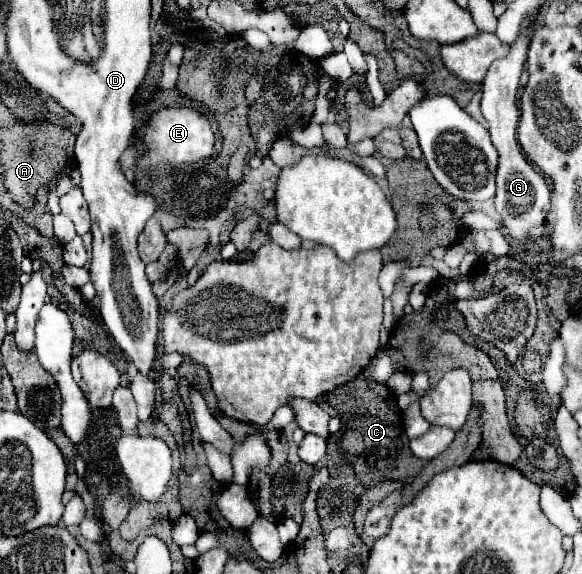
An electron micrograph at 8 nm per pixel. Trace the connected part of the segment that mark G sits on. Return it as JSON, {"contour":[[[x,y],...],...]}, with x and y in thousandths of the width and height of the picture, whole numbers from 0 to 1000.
{"contour":[[[911,45],[900,49],[897,63],[880,77],[876,98],[849,105],[842,115],[835,139],[828,143],[828,199],[838,209],[838,226],[849,258],[859,268],[856,279],[856,303],[852,303],[852,341],[849,341],[849,359],[852,369],[863,380],[863,390],[873,404],[873,411],[890,425],[900,429],[911,422],[911,411],[904,411],[914,397],[935,390],[942,355],[945,355],[945,328],[938,324],[938,314],[931,303],[924,303],[914,286],[904,279],[890,240],[887,240],[887,220],[890,220],[890,188],[887,188],[887,160],[890,160],[890,143],[897,129],[897,111],[904,105],[904,87],[907,87],[907,56]]]}

